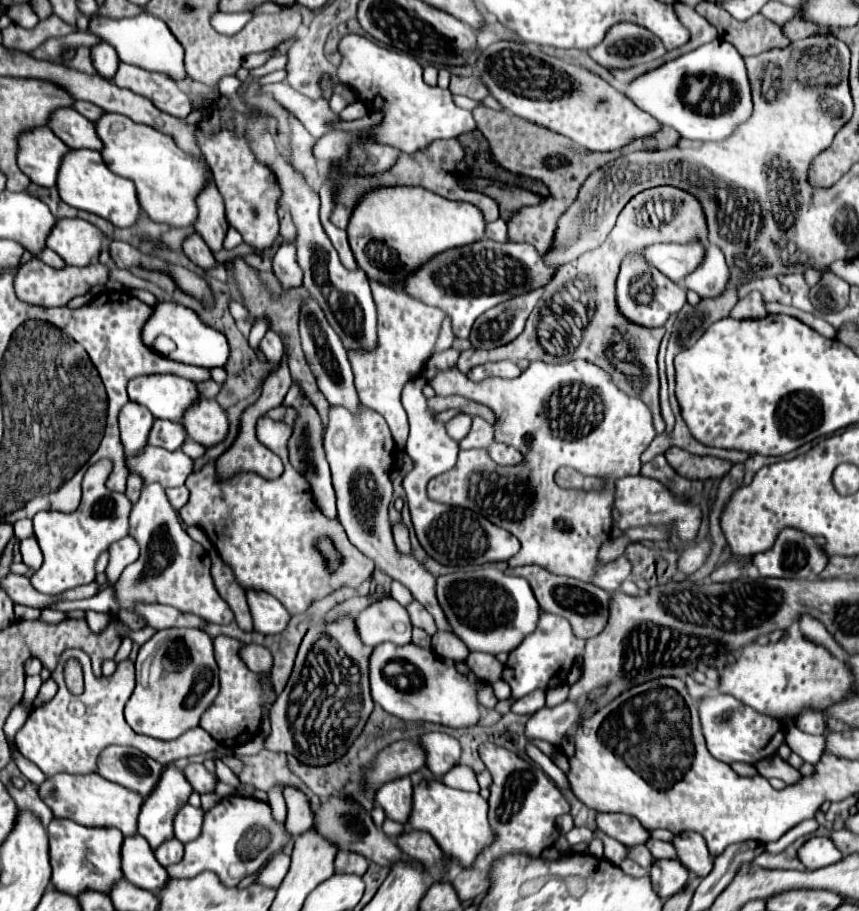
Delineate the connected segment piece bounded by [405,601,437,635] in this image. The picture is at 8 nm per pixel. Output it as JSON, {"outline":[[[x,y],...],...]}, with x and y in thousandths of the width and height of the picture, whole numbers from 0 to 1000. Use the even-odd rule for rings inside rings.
{"outline":[[[478,660],[478,662],[476,662],[471,668],[474,668],[476,677],[478,677],[478,686],[495,690],[499,697],[504,697],[504,695],[509,693],[504,677],[502,677],[502,675],[499,675],[499,673],[492,668],[492,664],[488,664],[485,660]]]}

